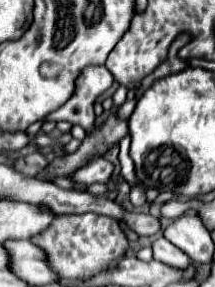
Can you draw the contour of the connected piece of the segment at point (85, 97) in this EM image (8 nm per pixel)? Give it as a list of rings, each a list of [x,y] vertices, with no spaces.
[[[86,66],[86,68],[84,68],[84,70],[82,70],[82,72],[80,72],[80,76],[78,76],[78,80],[76,80],[76,90],[74,90],[74,96],[72,96],[72,98],[70,98],[70,100],[68,100],[68,102],[66,102],[66,104],[64,104],[64,106],[62,106],[62,108],[58,108],[58,110],[56,110],[56,112],[52,112],[52,114],[49,114],[44,120],[38,121],[39,123],[34,123],[32,125],[30,125],[27,129],[26,129],[26,133],[29,136],[35,136],[41,126],[42,126],[42,122],[46,121],[46,120],[68,120],[68,122],[70,122],[70,124],[78,124],[78,126],[82,126],[82,128],[84,128],[84,130],[86,130],[86,132],[92,132],[92,128],[94,128],[94,102],[96,102],[96,98],[98,98],[98,96],[100,96],[100,94],[104,94],[104,92],[106,92],[106,90],[108,90],[108,88],[110,88],[110,86],[112,86],[112,82],[114,82],[114,78],[112,78],[112,74],[110,74],[110,72],[108,72],[108,68],[106,68],[106,66]]]

